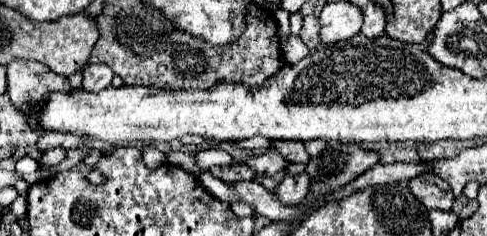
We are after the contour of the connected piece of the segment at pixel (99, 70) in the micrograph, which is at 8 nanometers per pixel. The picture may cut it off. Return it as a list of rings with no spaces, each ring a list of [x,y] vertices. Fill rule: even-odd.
[[[89,65],[83,69],[83,89],[85,91],[101,91],[105,87],[111,85],[113,79],[113,71],[109,69],[109,65]]]

